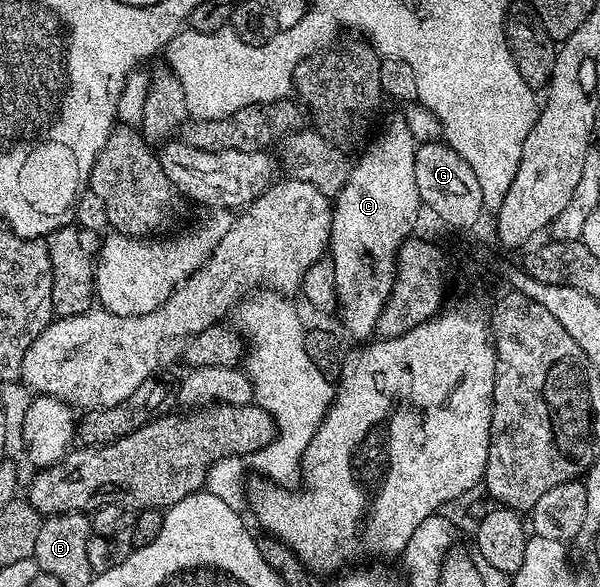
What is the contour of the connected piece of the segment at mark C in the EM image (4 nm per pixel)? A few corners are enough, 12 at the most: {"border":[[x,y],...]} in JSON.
{"border":[[392,121],[353,161],[328,245],[342,324],[375,335],[418,208]]}

